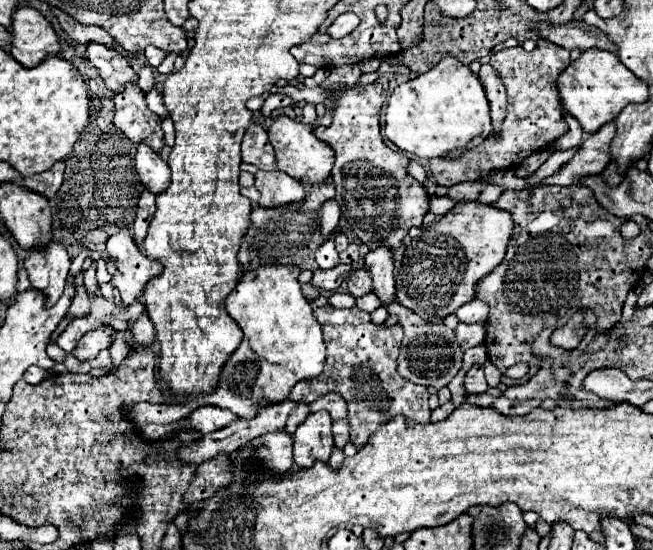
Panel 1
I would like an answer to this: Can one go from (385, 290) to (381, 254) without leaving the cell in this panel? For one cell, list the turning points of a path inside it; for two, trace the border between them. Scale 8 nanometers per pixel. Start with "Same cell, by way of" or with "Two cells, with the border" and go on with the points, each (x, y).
Same cell, by way of (387, 285)

